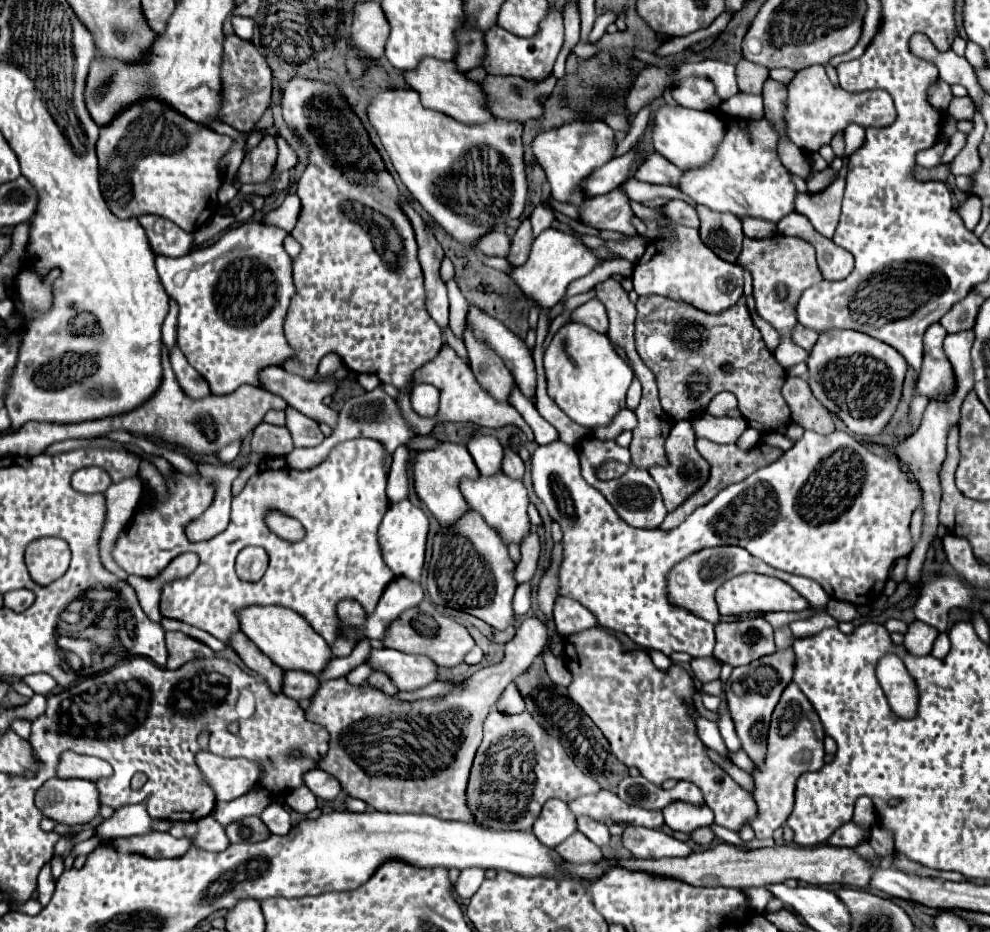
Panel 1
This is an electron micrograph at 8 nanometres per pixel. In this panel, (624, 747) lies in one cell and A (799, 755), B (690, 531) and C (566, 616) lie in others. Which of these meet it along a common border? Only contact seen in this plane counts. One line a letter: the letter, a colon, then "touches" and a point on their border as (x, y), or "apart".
A: touches (757, 808)
B: touches (607, 628)
C: touches (579, 631)

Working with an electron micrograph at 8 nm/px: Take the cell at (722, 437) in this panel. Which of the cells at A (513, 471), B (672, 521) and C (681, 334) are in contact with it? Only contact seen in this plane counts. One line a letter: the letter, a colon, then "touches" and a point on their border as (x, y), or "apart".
A: apart
B: touches (714, 441)
C: touches (708, 413)

